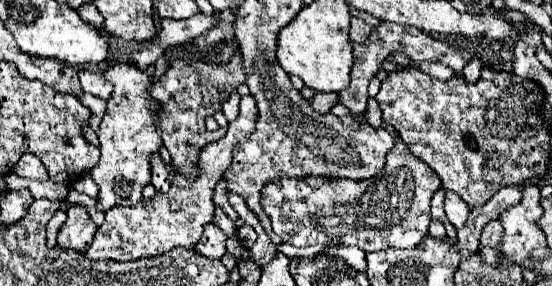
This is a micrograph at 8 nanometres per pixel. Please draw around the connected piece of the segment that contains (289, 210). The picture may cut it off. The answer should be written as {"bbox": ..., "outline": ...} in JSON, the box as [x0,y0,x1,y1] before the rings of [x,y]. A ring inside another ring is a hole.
{"bbox":[263,139,441,252],"outline":[[[402,139],[395,140],[393,152],[387,156],[387,162],[393,162],[393,170],[383,170],[375,178],[363,182],[351,180],[327,180],[327,178],[281,178],[263,188],[263,208],[271,218],[273,232],[281,236],[283,242],[293,246],[315,246],[315,244],[343,244],[357,246],[363,252],[387,250],[387,248],[413,248],[423,240],[429,230],[431,210],[429,202],[433,192],[441,188],[439,176],[411,154],[409,146]]]}

